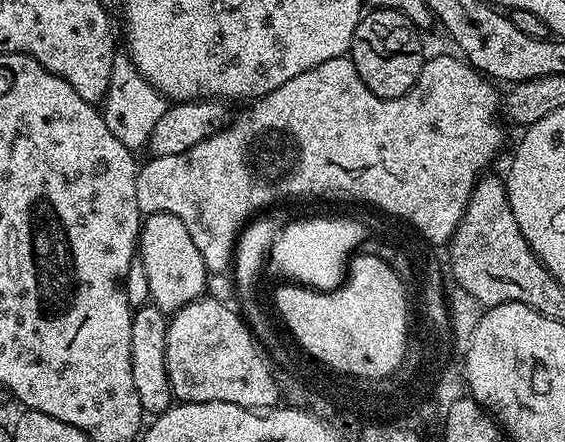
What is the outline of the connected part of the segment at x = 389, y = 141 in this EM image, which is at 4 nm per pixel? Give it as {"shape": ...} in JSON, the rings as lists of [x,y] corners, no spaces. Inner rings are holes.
{"shape":[[[454,53],[451,54],[439,54],[436,56],[436,58],[428,57],[423,63],[423,67],[417,76],[417,80],[413,84],[413,88],[411,91],[409,91],[409,93],[404,94],[402,98],[377,97],[377,95],[372,92],[370,88],[361,80],[361,76],[357,72],[357,68],[352,64],[350,57],[347,56],[342,58],[334,58],[333,60],[325,60],[325,64],[317,64],[317,68],[309,68],[309,72],[301,72],[301,76],[293,76],[293,80],[285,80],[285,84],[281,84],[281,88],[273,88],[273,92],[269,92],[268,94],[263,95],[261,98],[254,99],[254,101],[248,105],[251,106],[248,108],[248,110],[241,111],[236,118],[234,115],[233,120],[228,121],[227,125],[224,126],[222,130],[219,130],[216,134],[209,136],[205,140],[201,140],[201,144],[197,144],[193,148],[189,148],[177,156],[165,156],[164,158],[152,157],[150,159],[151,163],[149,163],[148,166],[140,165],[135,176],[135,179],[137,180],[137,204],[139,205],[140,211],[142,211],[144,215],[165,213],[177,216],[177,220],[181,220],[181,224],[185,224],[185,229],[189,231],[189,237],[193,239],[193,244],[197,244],[197,252],[201,252],[201,260],[205,260],[205,268],[213,274],[224,273],[224,271],[226,271],[228,267],[232,265],[235,256],[235,244],[239,241],[239,236],[242,234],[244,226],[246,226],[248,222],[252,221],[252,219],[256,217],[257,212],[266,211],[263,210],[266,208],[266,206],[271,206],[274,204],[274,202],[283,202],[286,200],[286,198],[299,198],[299,200],[305,200],[309,196],[310,191],[324,191],[333,189],[336,190],[336,192],[345,192],[346,194],[358,195],[360,198],[371,199],[372,201],[378,202],[380,206],[385,206],[389,210],[396,212],[396,214],[403,214],[404,218],[411,219],[411,222],[416,224],[416,235],[418,235],[418,237],[422,239],[424,243],[432,239],[435,239],[436,241],[443,241],[443,238],[446,238],[447,234],[451,232],[451,227],[454,225],[459,225],[461,216],[469,204],[469,196],[473,192],[476,182],[479,181],[484,171],[490,167],[487,165],[494,160],[495,153],[497,153],[503,146],[503,130],[497,123],[495,123],[495,112],[497,116],[497,107],[501,102],[500,91],[495,91],[494,88],[496,89],[496,87],[492,85],[492,83],[488,81],[484,75],[480,74],[470,62],[464,60],[462,57],[456,56]]]}

